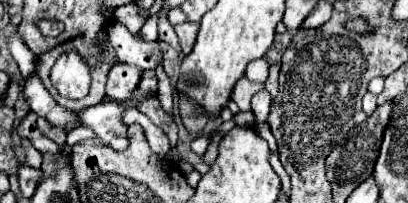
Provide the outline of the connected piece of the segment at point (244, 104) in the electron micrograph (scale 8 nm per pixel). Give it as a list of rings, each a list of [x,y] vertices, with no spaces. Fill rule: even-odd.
[[[240,79],[238,85],[234,87],[234,95],[232,99],[238,103],[241,112],[251,112],[251,98],[264,88],[262,83],[252,83],[248,79]]]

